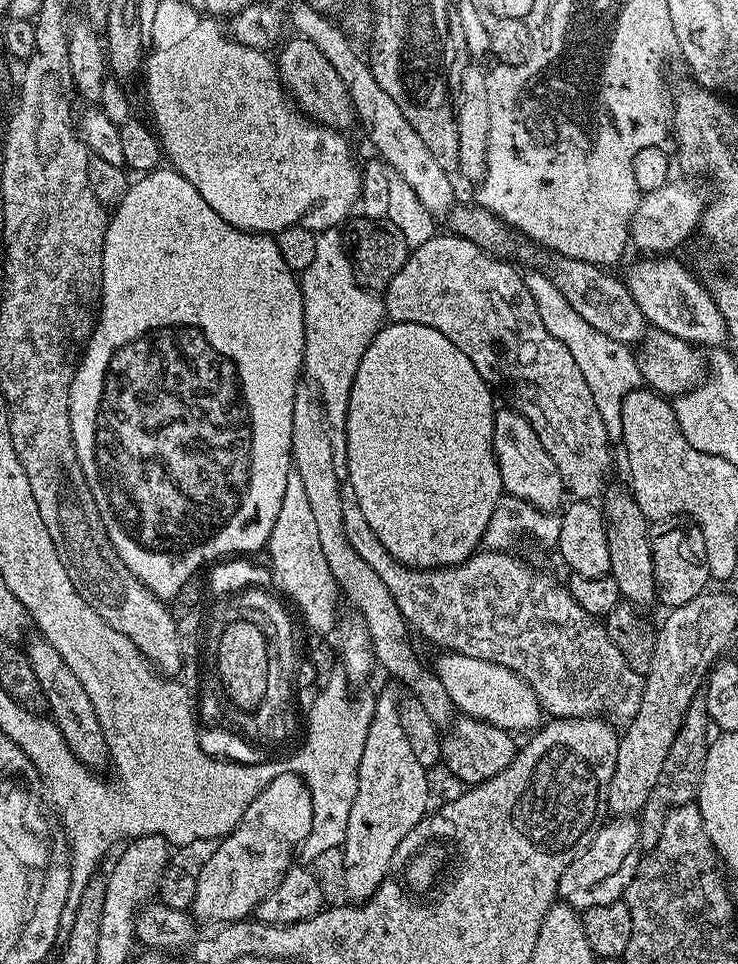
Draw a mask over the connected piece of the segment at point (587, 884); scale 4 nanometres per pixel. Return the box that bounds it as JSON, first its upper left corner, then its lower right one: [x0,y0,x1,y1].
[559,816,645,910]

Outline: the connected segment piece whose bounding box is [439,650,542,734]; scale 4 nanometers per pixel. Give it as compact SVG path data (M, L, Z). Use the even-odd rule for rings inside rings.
M451 650L441 651L439 677L445 697L448 697L451 703L453 700L460 707L461 713L473 716L476 720L484 720L513 734L528 732L524 716L534 716L534 710L542 710L542 706L534 706L534 690L520 675L485 660L463 656L460 652Z

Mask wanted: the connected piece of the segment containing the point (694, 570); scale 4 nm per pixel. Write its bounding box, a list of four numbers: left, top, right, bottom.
[649,519,709,610]

